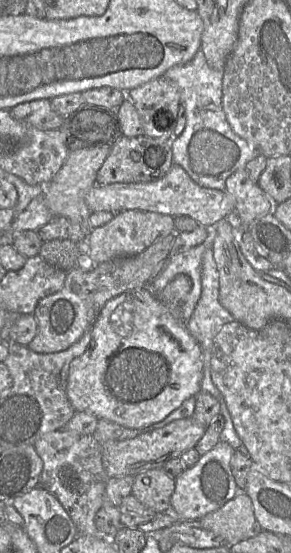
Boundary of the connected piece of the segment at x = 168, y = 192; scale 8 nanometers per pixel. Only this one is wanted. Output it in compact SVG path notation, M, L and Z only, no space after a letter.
M173 164L162 178L152 182L96 184L87 193L85 202L92 212L107 211L117 214L125 210L141 210L172 217L187 215L195 219L199 225L211 229L235 209L235 201L226 190L198 185L177 164Z

